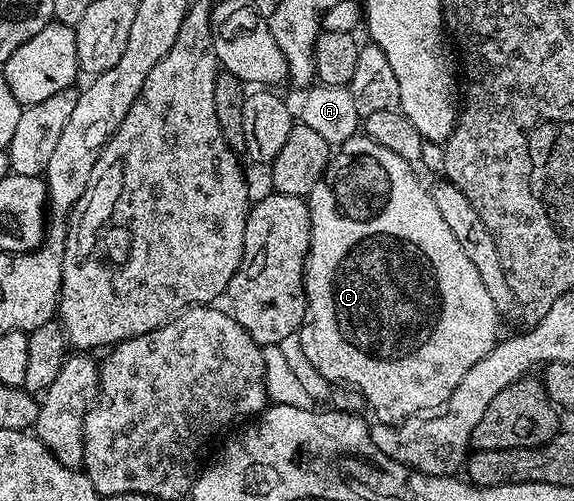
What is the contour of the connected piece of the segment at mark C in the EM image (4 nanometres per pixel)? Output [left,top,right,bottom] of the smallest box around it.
[296,133,500,424]

